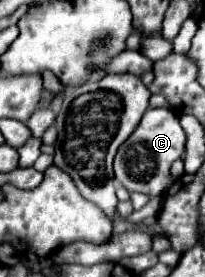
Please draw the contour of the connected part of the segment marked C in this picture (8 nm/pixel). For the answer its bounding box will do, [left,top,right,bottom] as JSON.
[114,109,186,195]

